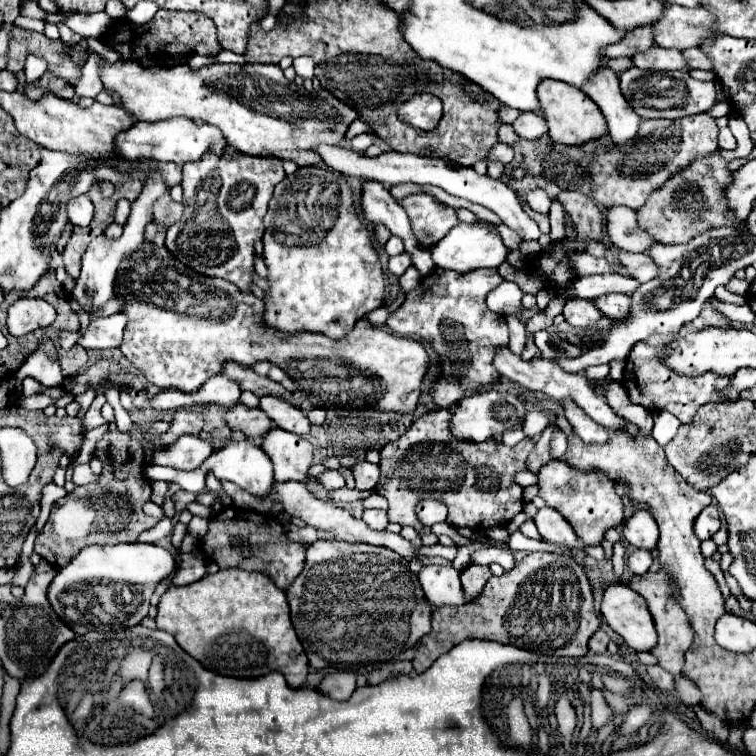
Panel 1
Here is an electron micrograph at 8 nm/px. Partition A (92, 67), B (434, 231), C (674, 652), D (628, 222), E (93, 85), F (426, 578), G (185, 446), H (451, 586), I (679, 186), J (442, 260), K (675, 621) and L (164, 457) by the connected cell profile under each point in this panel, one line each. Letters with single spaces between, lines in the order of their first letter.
A E
B
C K
D
F H
G L
I
J

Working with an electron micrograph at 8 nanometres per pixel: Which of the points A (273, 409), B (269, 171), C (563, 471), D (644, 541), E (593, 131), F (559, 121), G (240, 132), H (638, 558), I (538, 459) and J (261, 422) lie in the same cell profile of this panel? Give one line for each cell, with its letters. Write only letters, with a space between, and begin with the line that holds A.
A
B
C
D
E F
G
H
I
J

